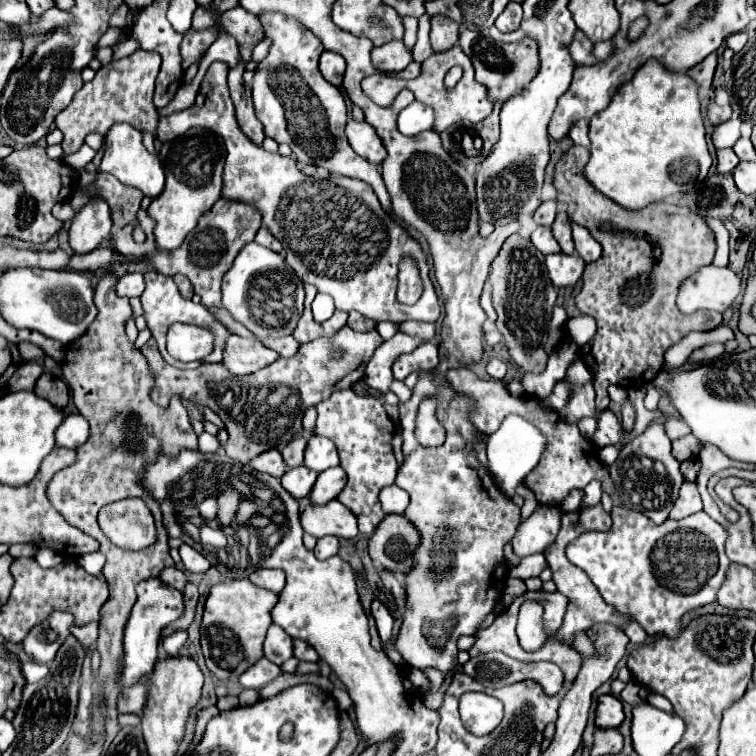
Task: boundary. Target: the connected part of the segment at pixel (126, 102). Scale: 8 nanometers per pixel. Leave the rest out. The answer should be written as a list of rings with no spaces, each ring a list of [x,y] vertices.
[[[137,50],[135,54],[121,60],[113,60],[111,64],[97,70],[95,78],[83,84],[83,88],[75,92],[73,102],[55,118],[55,126],[63,132],[63,152],[77,152],[83,146],[85,136],[89,132],[107,134],[109,128],[117,122],[127,122],[137,130],[149,130],[155,134],[159,114],[153,104],[153,88],[155,78],[159,74],[159,66],[161,56],[157,52]]]

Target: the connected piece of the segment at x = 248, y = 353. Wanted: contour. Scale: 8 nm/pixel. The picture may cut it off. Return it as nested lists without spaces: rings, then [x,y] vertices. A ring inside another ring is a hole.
[[[231,334],[227,338],[221,364],[235,376],[253,374],[269,364],[273,364],[279,354],[267,346],[263,346],[257,338],[241,338]]]

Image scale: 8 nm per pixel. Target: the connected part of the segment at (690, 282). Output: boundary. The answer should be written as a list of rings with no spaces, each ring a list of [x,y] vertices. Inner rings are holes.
[[[707,264],[681,282],[677,306],[683,314],[697,310],[725,312],[741,292],[741,280],[729,268]]]

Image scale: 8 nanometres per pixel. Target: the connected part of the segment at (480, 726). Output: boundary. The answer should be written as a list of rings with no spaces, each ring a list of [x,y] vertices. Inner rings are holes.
[[[467,692],[461,696],[461,720],[465,730],[475,736],[491,734],[503,718],[503,704],[482,692]]]

